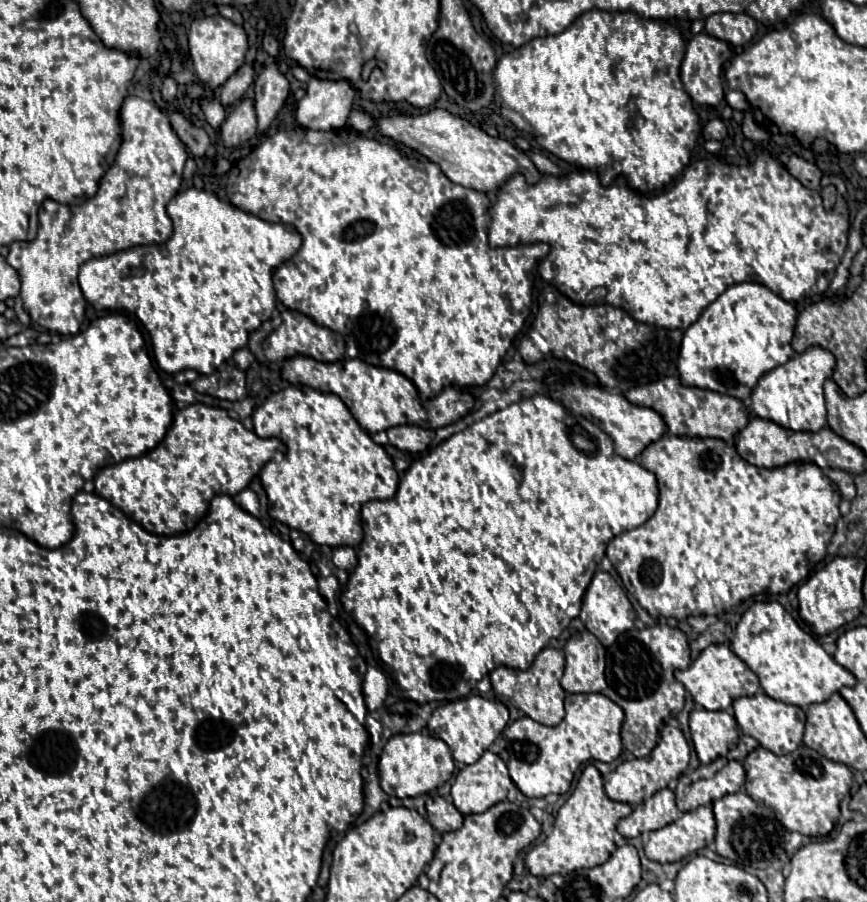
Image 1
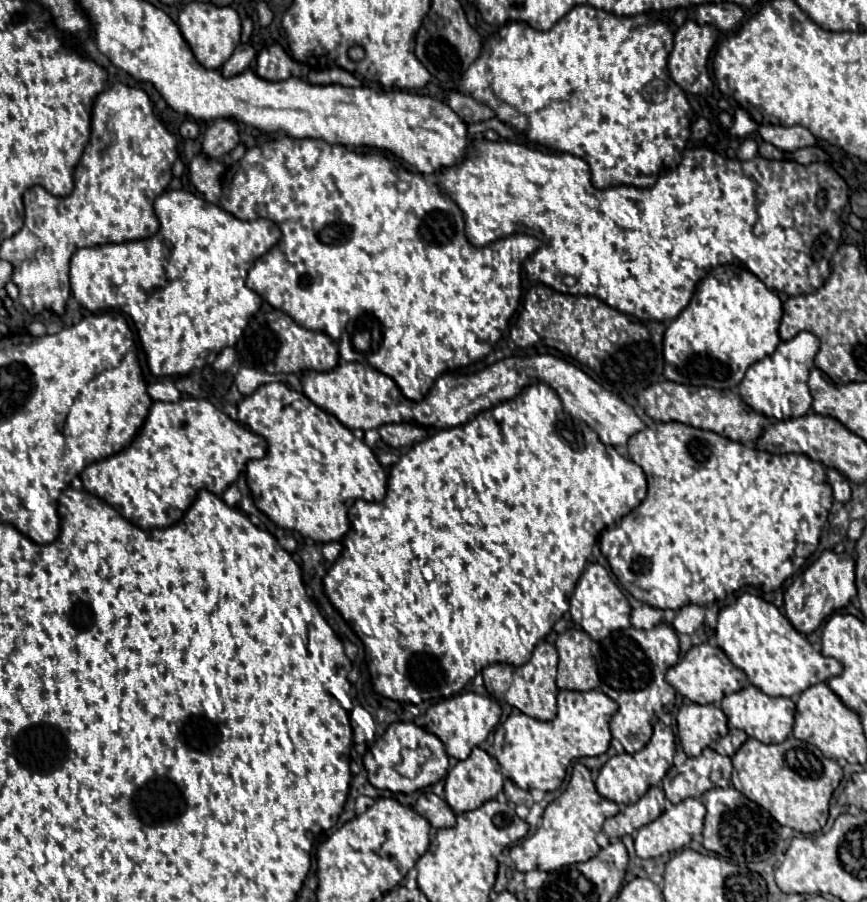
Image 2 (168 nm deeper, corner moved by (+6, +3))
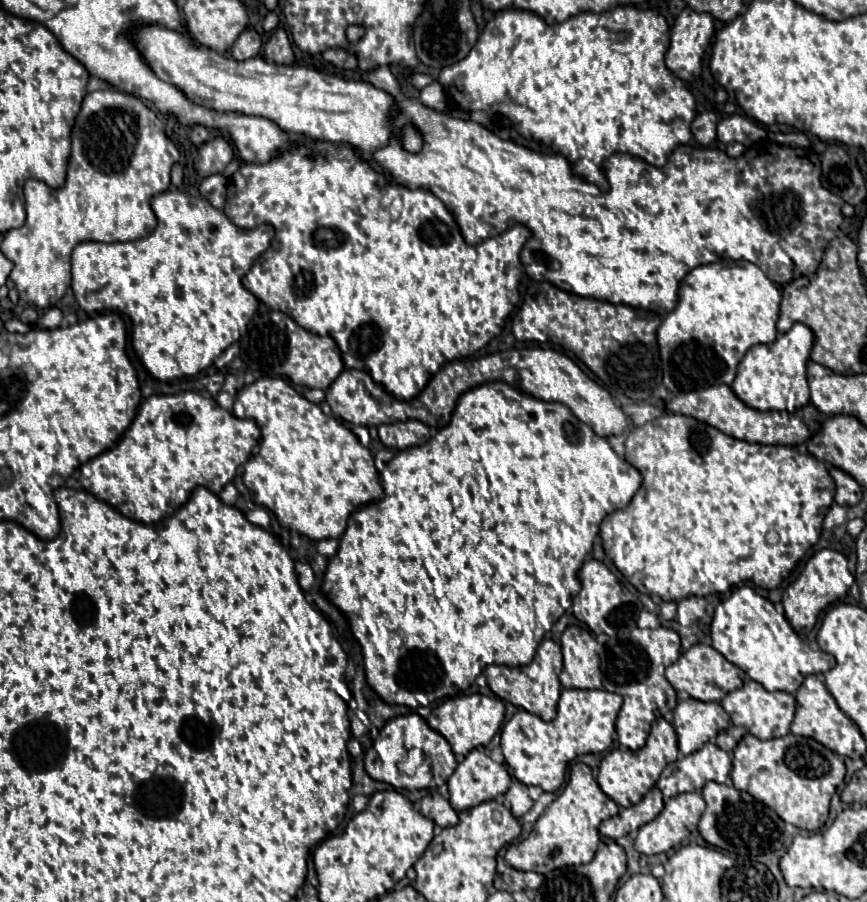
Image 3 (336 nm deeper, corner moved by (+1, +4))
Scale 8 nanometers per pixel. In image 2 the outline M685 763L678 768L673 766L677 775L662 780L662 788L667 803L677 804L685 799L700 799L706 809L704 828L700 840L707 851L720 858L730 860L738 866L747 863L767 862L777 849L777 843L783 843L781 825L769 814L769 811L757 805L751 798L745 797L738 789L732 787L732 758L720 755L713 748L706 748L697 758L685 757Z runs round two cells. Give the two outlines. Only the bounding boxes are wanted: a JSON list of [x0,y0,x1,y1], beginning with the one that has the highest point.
[[661,747,733,804],[700,787,783,866]]

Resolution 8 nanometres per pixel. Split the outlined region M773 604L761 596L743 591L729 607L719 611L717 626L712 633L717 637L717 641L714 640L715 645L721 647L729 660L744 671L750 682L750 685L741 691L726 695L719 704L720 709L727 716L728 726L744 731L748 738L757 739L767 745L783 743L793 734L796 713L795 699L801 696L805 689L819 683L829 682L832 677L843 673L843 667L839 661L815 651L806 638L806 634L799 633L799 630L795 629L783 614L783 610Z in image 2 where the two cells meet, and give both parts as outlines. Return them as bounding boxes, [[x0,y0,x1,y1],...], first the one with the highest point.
[[712,591,843,699],[719,684,796,745]]

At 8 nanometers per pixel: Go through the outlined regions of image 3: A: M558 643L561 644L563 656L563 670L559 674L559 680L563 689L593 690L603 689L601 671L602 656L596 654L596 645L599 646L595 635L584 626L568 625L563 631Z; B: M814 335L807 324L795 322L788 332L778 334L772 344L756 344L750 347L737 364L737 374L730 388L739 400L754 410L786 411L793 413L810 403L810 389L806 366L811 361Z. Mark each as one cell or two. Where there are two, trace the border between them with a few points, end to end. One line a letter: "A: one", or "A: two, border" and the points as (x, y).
A: one
B: one

